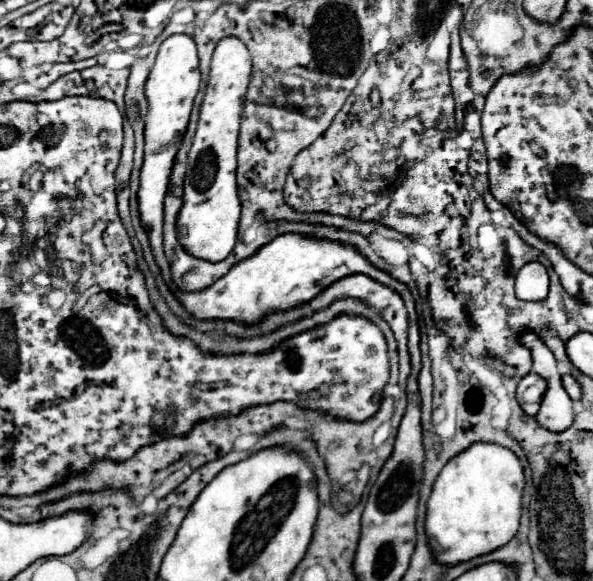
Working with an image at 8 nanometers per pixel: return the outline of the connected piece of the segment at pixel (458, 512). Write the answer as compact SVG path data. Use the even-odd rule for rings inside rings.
M473 442L467 450L453 456L439 472L427 502L425 530L427 530L429 548L433 550L435 558L441 564L459 564L505 546L519 528L523 486L525 486L523 466L519 458L505 446L493 442Z

